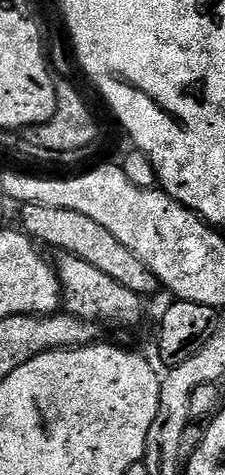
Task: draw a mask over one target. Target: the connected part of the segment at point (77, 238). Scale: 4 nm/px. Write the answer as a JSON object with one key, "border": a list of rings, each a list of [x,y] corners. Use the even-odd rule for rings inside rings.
{"border":[[[26,204],[19,209],[20,224],[24,235],[31,236],[37,245],[58,248],[62,254],[82,258],[82,262],[90,262],[102,274],[110,274],[114,282],[122,282],[126,290],[134,290],[141,298],[149,298],[158,289],[158,281],[154,270],[134,254],[134,250],[126,250],[106,226],[94,222],[94,218],[86,218],[86,214],[78,214],[78,210],[58,210],[58,206],[42,206],[41,204]]]}

